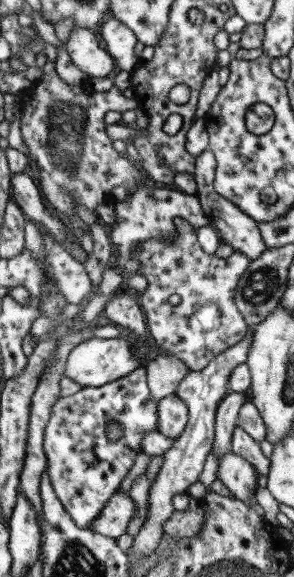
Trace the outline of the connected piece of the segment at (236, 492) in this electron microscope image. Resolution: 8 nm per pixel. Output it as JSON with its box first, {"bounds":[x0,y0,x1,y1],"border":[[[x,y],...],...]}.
{"bounds":[215,451,258,504],"border":[[[231,451],[219,459],[215,471],[215,479],[228,489],[232,497],[244,504],[249,503],[249,499],[258,489],[257,477],[253,465]]]}

